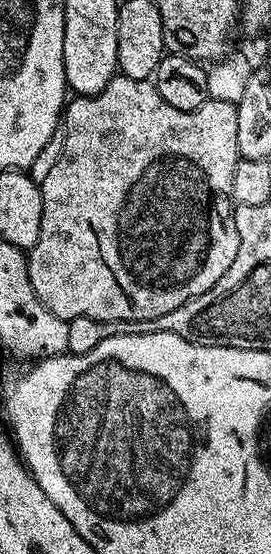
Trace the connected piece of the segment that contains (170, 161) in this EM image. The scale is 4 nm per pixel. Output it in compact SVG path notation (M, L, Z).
M116 75L100 93L92 97L75 95L66 102L65 112L61 118L63 146L61 155L53 167L49 167L49 175L41 182L43 191L43 214L41 215L41 235L37 235L37 243L27 253L27 270L33 283L33 291L37 291L37 299L53 315L62 321L72 321L78 317L88 317L98 321L152 321L161 319L161 315L169 315L177 311L186 301L209 291L225 271L237 259L239 236L233 224L233 209L229 204L215 205L211 209L211 189L230 190L235 168L241 160L237 147L237 104L208 99L197 107L197 111L177 111L177 107L169 107L165 99L155 90L150 80L138 81L122 75Z

